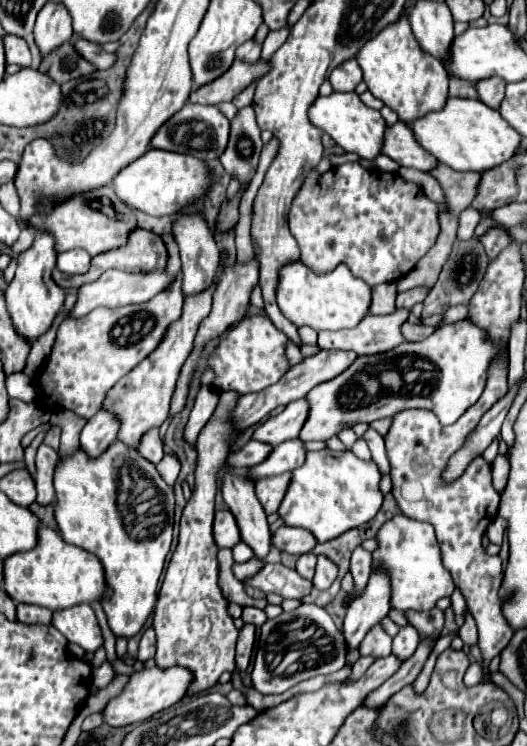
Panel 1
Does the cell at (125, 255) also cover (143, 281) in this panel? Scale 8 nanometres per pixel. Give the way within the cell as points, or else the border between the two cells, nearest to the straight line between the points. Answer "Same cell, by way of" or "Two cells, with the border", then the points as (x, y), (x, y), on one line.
Two cells, with the border (78, 289), (84, 284), (95, 282), (104, 272), (111, 269), (131, 273), (167, 269)

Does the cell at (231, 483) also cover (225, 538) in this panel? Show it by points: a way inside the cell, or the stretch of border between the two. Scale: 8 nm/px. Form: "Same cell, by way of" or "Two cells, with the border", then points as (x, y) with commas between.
Two cells, with the border (226, 508), (230, 509), (230, 512), (232, 512), (234, 518), (236, 518), (238, 528), (240, 529), (241, 541)

